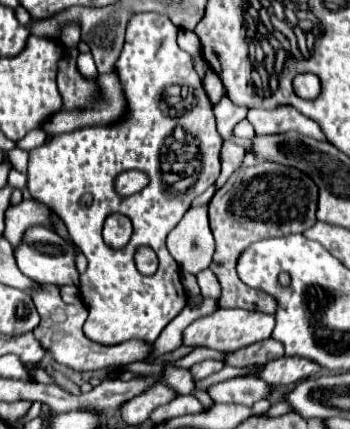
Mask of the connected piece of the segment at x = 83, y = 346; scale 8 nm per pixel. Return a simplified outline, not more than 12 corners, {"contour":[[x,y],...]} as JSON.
{"contour":[[59,287],[31,289],[41,317],[33,335],[75,371],[119,367],[153,355],[141,339],[99,345],[81,329],[83,303]]}

